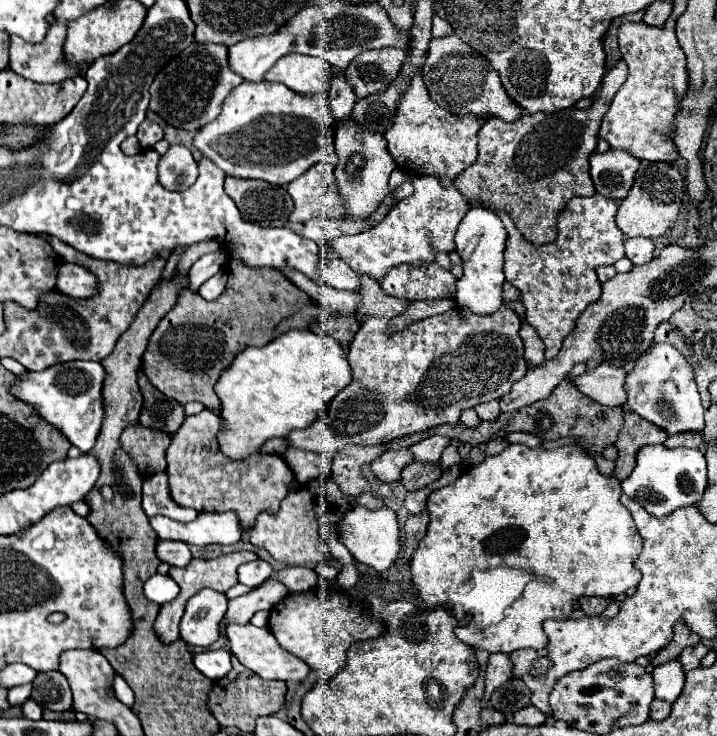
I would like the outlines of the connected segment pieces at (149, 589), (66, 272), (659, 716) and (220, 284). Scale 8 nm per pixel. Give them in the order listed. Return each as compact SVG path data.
M154 574L144 582L144 594L156 604L166 604L180 594L180 586L168 574Z
M64 262L58 268L56 288L64 294L74 296L74 298L88 298L96 292L96 276L80 264Z
M656 698L656 700L652 702L650 718L652 718L652 720L664 720L664 718L668 718L670 710L672 710L672 704L670 704L670 702L664 702L664 700Z
M220 271L203 283L198 292L207 301L215 300L224 291L227 281L228 275L224 271Z

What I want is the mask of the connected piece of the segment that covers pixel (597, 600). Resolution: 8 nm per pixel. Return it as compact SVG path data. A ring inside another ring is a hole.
M592 596L592 598L580 598L580 608L586 616L600 616L606 606L612 602L612 598L604 598L604 596Z

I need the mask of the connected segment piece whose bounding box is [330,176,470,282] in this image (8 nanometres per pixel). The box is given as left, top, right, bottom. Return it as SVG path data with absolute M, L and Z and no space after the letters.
M418 176L412 180L412 186L414 194L396 202L380 224L360 234L332 240L332 252L352 270L362 276L370 276L376 282L380 282L388 270L400 264L420 266L424 262L434 262L436 254L454 252L454 230L470 210L468 200L454 190L454 186L442 188L434 176Z

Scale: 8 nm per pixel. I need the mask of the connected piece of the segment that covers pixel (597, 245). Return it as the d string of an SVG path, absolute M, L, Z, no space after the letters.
M602 196L572 198L558 218L558 238L554 244L528 244L512 220L500 212L508 240L504 250L504 276L520 290L526 308L526 322L536 328L546 344L546 358L554 358L568 334L576 328L578 316L602 294L596 268L610 266L624 258L624 234L614 222L618 206Z

